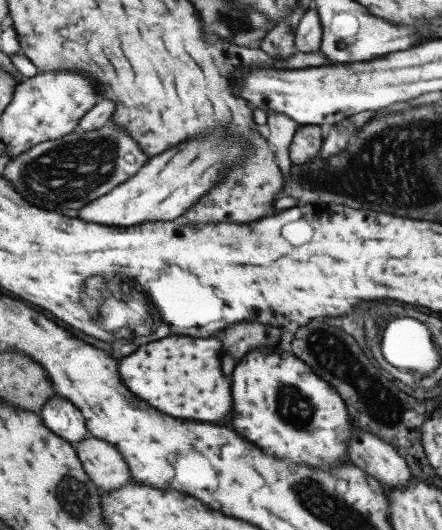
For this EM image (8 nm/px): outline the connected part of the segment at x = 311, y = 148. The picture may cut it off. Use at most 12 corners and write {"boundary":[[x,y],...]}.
{"boundary":[[303,124],[290,147],[305,164],[322,150],[327,127]]}

